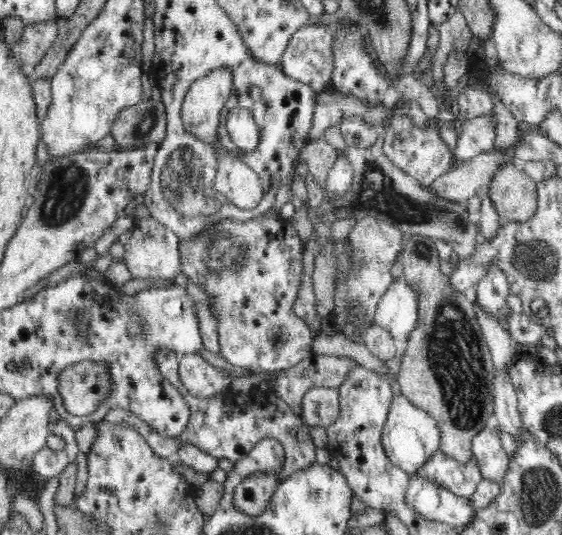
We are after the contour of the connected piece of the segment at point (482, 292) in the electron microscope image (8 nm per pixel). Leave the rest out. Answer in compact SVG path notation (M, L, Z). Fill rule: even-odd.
M490 267L481 281L477 283L475 299L486 313L499 316L500 309L505 305L511 292L506 276L496 267Z

